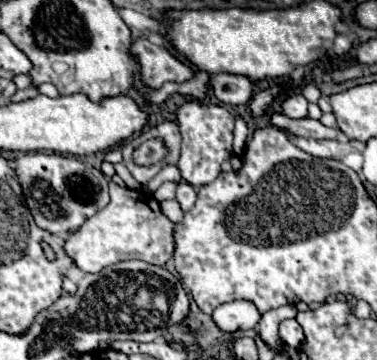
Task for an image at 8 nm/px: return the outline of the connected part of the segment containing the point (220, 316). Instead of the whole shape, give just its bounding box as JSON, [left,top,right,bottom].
[212,301,262,331]

